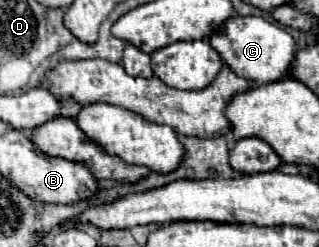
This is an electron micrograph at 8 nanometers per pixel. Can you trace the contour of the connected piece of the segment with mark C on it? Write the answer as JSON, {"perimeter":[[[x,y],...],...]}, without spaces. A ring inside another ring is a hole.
{"perimeter":[[[229,17],[221,29],[209,35],[209,41],[213,49],[217,49],[221,61],[233,73],[237,73],[237,77],[255,81],[259,85],[285,77],[295,51],[293,37],[283,27],[273,25],[263,17]]]}

